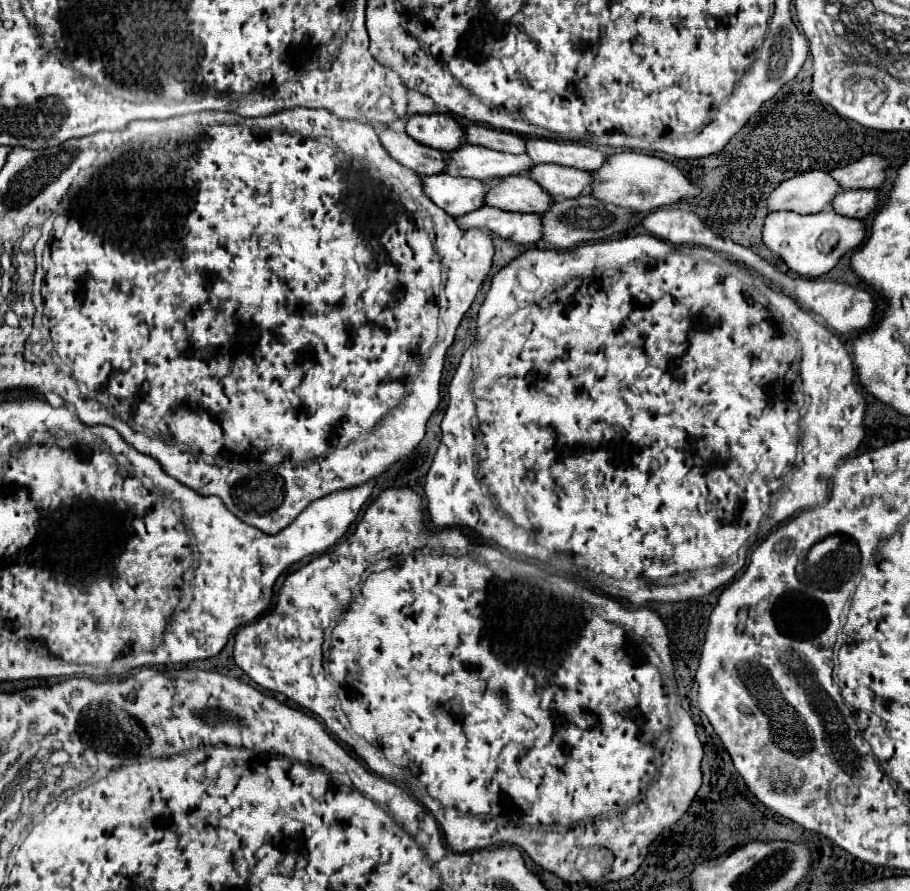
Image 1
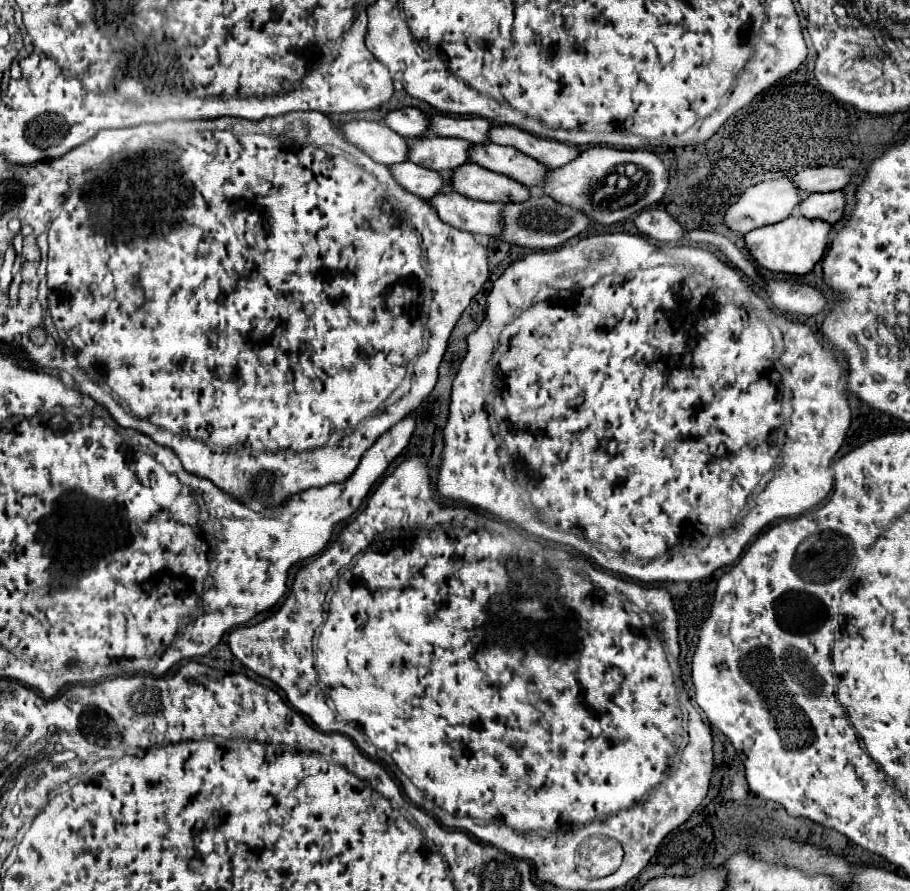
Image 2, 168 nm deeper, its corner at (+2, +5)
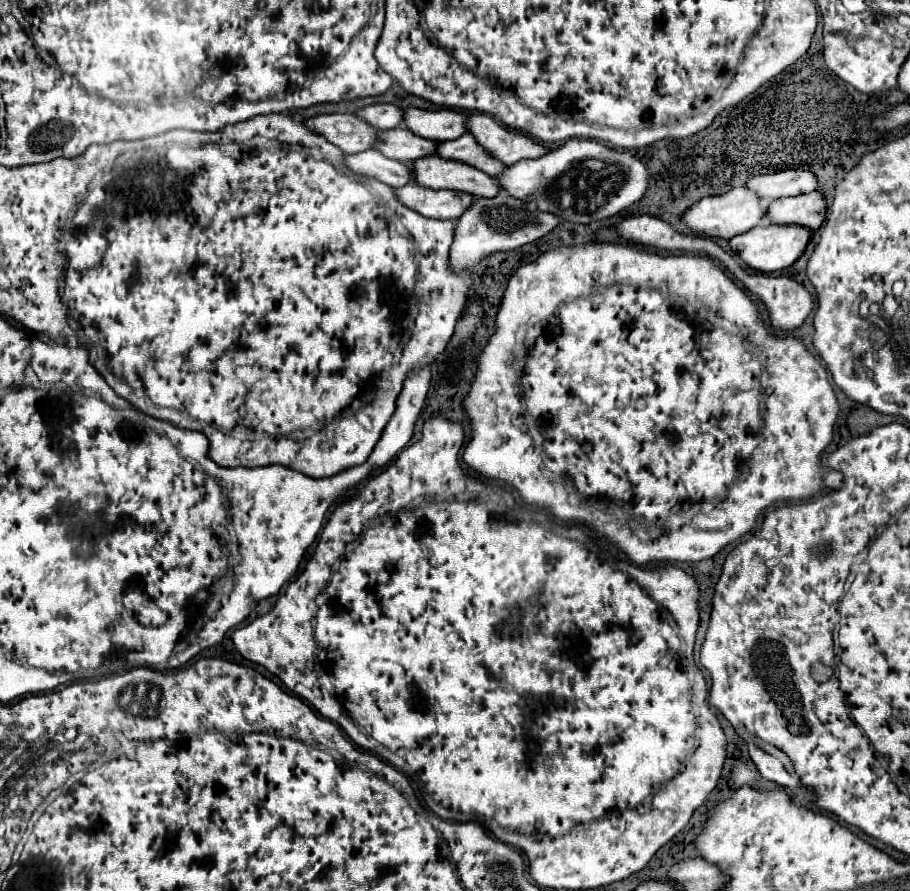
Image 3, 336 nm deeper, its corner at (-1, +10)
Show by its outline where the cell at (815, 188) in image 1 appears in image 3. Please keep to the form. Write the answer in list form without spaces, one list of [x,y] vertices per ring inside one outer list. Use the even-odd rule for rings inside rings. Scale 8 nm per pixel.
[[[736,187],[728,193],[722,195],[712,195],[712,197],[704,197],[698,203],[694,203],[694,207],[688,207],[688,211],[682,213],[682,223],[696,235],[704,235],[704,237],[718,237],[718,239],[732,239],[734,235],[746,233],[752,227],[756,227],[758,223],[762,223],[762,217],[766,213],[766,207],[770,205],[768,199],[760,199],[756,193],[744,189],[744,187]]]

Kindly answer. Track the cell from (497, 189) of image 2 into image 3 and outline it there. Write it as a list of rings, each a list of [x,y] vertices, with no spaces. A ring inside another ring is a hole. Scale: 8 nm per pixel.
[[[428,155],[426,159],[414,159],[410,167],[414,167],[414,183],[426,189],[452,189],[474,197],[494,197],[500,193],[494,177],[458,161]]]

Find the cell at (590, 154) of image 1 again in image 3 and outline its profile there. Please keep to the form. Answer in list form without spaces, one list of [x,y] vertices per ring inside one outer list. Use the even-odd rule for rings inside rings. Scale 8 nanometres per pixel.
[[[468,113],[466,131],[478,139],[486,153],[494,155],[494,159],[500,159],[504,165],[512,165],[520,159],[538,159],[548,151],[530,137],[514,133],[482,113]]]

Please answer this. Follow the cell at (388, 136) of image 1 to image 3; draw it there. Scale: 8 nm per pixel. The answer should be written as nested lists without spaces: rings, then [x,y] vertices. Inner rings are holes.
[[[338,113],[338,115],[316,115],[304,121],[304,125],[328,139],[328,143],[336,145],[344,153],[360,153],[374,145],[376,141],[376,129],[362,119],[350,115],[350,113]]]

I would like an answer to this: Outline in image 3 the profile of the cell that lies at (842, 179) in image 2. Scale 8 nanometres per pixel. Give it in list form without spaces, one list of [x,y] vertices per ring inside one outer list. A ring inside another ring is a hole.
[[[780,171],[770,175],[760,175],[754,179],[748,179],[744,185],[746,189],[754,191],[760,197],[766,199],[778,199],[778,197],[792,197],[810,193],[818,187],[818,179],[810,171]]]

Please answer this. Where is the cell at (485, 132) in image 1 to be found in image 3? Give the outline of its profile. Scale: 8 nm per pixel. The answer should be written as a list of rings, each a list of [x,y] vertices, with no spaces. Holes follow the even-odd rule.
[[[408,107],[404,109],[404,119],[402,119],[402,125],[406,125],[406,129],[414,131],[424,139],[434,139],[434,141],[458,139],[456,131],[446,131],[446,129],[458,129],[464,135],[466,133],[464,123],[466,123],[466,113],[452,109],[424,111]]]

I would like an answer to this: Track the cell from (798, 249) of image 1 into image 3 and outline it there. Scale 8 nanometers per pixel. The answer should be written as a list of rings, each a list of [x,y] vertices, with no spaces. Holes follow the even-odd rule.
[[[762,221],[754,229],[742,233],[742,235],[732,237],[728,243],[730,243],[730,249],[736,251],[738,257],[750,269],[756,269],[756,271],[762,271],[762,273],[772,273],[772,271],[790,267],[802,255],[804,247],[806,247],[806,243],[810,239],[810,235],[812,233],[806,231],[806,227],[798,227],[798,225],[774,225],[774,223]]]

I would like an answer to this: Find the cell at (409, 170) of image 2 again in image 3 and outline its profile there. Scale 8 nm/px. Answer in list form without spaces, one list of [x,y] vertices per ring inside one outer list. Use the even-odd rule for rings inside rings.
[[[376,149],[354,153],[354,155],[344,155],[344,165],[362,177],[382,181],[390,187],[404,187],[412,183],[412,171],[406,163],[388,159]]]

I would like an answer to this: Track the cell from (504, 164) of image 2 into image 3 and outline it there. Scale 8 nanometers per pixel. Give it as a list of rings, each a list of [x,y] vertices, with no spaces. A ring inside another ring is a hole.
[[[468,133],[460,135],[454,141],[438,143],[438,157],[466,163],[466,165],[476,167],[476,169],[480,169],[480,171],[484,171],[486,175],[492,175],[492,177],[506,169],[506,165],[492,159],[482,147],[478,147],[476,139],[472,135],[468,135]]]

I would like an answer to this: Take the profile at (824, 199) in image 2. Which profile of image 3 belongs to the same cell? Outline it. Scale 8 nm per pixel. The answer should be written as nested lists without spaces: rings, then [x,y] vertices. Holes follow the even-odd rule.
[[[812,191],[798,197],[774,199],[766,209],[766,219],[778,225],[800,225],[806,229],[818,229],[826,217],[826,201],[820,191]]]

